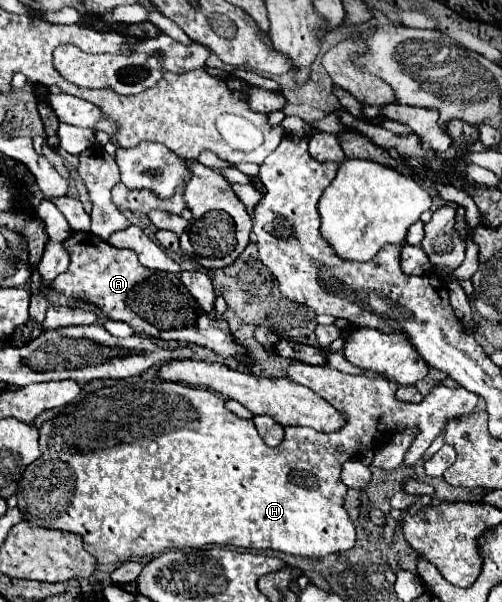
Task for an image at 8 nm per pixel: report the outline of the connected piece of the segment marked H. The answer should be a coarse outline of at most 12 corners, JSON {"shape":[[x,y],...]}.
{"shape":[[298,361],[345,429],[139,381],[43,423],[19,509],[99,565],[349,551],[343,461],[479,396]]}

